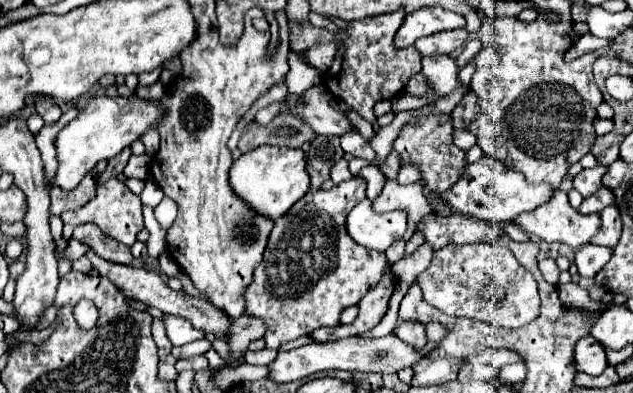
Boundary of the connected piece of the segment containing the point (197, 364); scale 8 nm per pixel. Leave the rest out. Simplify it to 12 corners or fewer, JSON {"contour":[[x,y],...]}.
{"contour":[[205,355],[179,359],[177,371],[207,369],[209,361]]}

